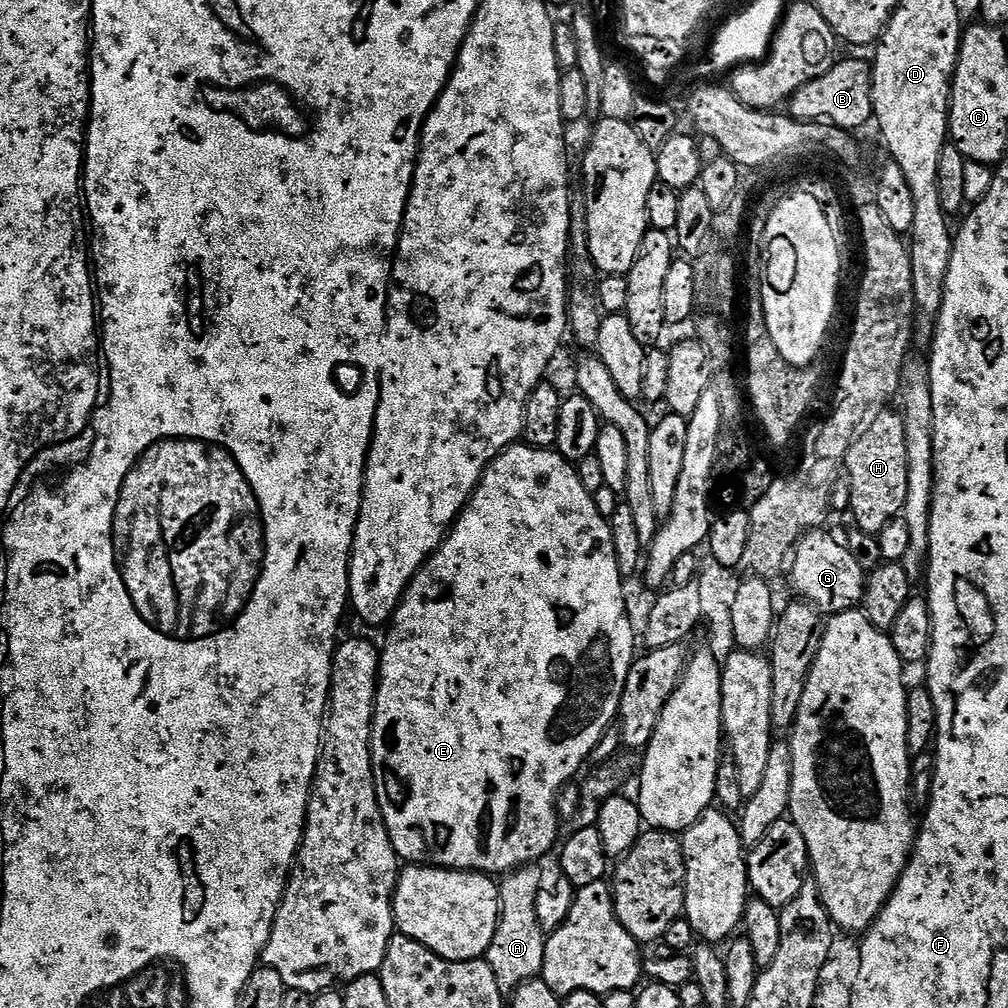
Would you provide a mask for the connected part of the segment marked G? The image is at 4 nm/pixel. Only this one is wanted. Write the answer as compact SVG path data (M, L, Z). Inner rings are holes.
M809 530L796 541L790 557L792 588L803 603L812 605L821 614L853 611L864 599L866 573L850 555L847 543L835 540L824 530Z

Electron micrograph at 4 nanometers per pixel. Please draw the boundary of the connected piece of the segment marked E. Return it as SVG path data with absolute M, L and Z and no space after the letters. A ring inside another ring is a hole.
M517 442L510 448L504 449L491 464L484 470L480 478L480 485L477 486L468 501L463 512L456 517L455 524L452 525L447 536L444 537L439 548L428 557L423 568L416 573L415 578L408 583L408 588L404 595L400 597L400 602L396 606L395 613L387 629L388 637L382 643L380 654L380 674L376 681L376 707L372 714L372 773L376 783L376 797L380 813L384 819L384 825L388 827L388 837L392 843L397 857L401 861L407 862L412 866L431 866L433 868L450 868L462 872L483 872L485 874L507 874L514 872L518 868L535 865L536 860L540 860L556 844L556 791L583 766L588 760L588 755L596 748L596 743L604 736L604 731L608 727L613 727L617 719L622 694L626 686L626 678L632 669L632 662L637 655L636 640L638 644L638 632L632 629L632 620L628 617L628 604L624 601L624 584L618 562L613 557L612 547L612 526L596 505L593 493L586 485L580 481L580 476L575 472L573 465L560 455L559 451L546 448L534 448L527 442Z

